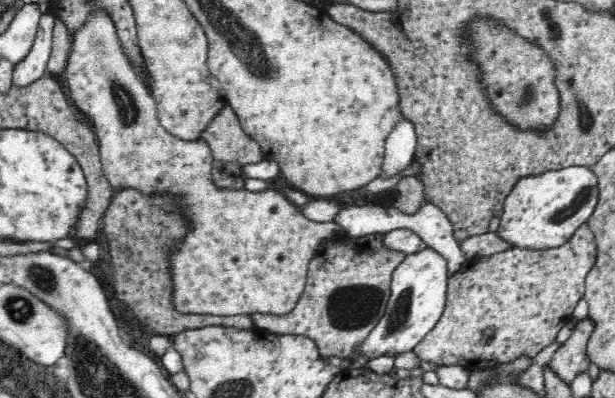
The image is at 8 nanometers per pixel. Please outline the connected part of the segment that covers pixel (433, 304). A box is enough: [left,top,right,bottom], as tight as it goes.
[338,248,449,373]

